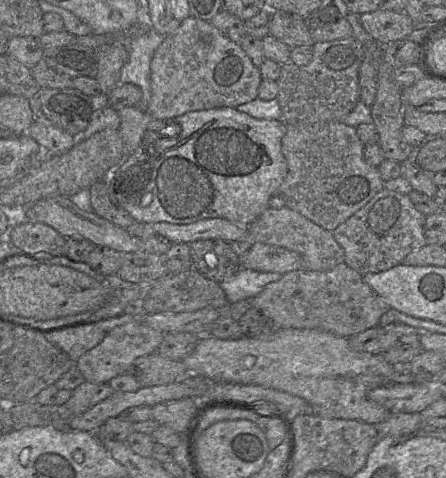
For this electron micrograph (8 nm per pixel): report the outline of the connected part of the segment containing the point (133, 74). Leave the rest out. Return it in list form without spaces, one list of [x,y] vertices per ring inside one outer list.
[[[151,28],[133,38],[129,43],[127,61],[120,71],[119,84],[134,84],[141,89],[142,97],[136,104],[141,111],[147,110],[150,101],[150,63],[163,40],[164,36]]]

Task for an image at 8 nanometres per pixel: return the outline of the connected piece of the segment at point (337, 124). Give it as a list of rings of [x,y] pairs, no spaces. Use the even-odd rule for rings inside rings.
[[[336,120],[286,124],[281,144],[288,165],[287,175],[279,188],[285,196],[285,207],[300,213],[323,229],[332,232],[384,189],[385,181],[378,168],[364,160],[364,145],[357,135],[356,127]]]

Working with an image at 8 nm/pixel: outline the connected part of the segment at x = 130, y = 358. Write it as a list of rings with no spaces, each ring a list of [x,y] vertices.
[[[130,322],[117,326],[97,346],[83,354],[75,362],[74,366],[86,381],[91,383],[109,383],[112,378],[126,373],[130,365],[138,357],[156,352],[164,334],[141,322]]]

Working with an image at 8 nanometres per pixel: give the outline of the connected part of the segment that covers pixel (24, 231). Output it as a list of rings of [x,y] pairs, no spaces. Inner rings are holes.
[[[21,223],[11,228],[6,238],[18,251],[37,259],[65,256],[66,238],[42,223]]]

